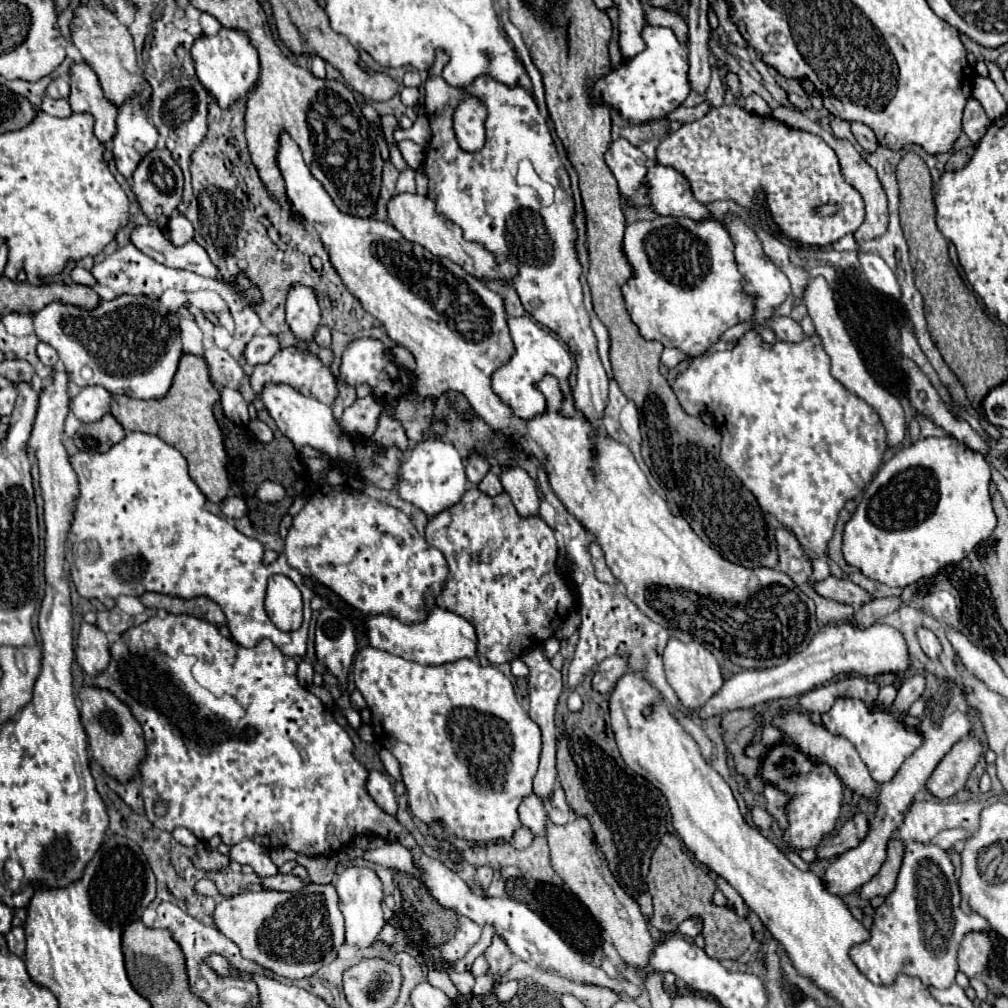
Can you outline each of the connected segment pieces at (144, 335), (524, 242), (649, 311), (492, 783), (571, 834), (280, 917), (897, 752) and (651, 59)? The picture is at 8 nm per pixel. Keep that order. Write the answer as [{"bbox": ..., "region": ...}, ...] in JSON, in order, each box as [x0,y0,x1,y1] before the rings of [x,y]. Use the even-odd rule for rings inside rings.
[{"bbox":[32,295,182,399],"region":[[[120,295],[94,309],[48,303],[32,315],[32,323],[38,339],[58,351],[72,383],[78,387],[100,385],[110,393],[160,399],[172,385],[182,353],[178,321],[156,299]]]},{"bbox":[424,51,608,425],"region":[[[438,51],[436,61],[430,67],[430,71],[428,71],[430,75],[426,81],[426,103],[424,103],[424,107],[426,107],[426,115],[430,119],[432,137],[430,137],[430,143],[426,149],[424,173],[428,175],[428,181],[430,181],[428,183],[430,199],[436,203],[438,213],[446,215],[450,221],[454,221],[464,231],[466,241],[474,241],[474,243],[480,243],[482,247],[486,247],[486,251],[490,251],[498,263],[508,259],[510,263],[516,265],[518,273],[514,275],[510,285],[516,289],[524,309],[538,323],[542,323],[552,333],[556,333],[562,341],[566,341],[566,345],[574,353],[576,367],[578,367],[578,373],[576,373],[578,385],[572,389],[574,403],[576,403],[576,409],[580,409],[580,413],[584,413],[584,417],[588,417],[594,425],[598,425],[602,411],[604,411],[604,405],[606,405],[606,397],[608,397],[608,377],[606,377],[606,371],[600,363],[600,357],[596,351],[596,337],[594,337],[594,331],[590,327],[590,317],[588,317],[584,303],[582,303],[582,285],[578,281],[582,267],[576,261],[576,251],[574,251],[576,231],[572,227],[574,199],[572,199],[572,191],[570,191],[570,179],[568,179],[568,173],[566,173],[560,157],[558,157],[554,139],[552,139],[548,125],[546,125],[546,119],[540,115],[530,91],[526,91],[522,85],[508,87],[508,85],[492,79],[490,75],[482,75],[466,91],[480,97],[488,107],[488,117],[484,123],[486,125],[486,143],[476,153],[462,151],[456,137],[454,137],[454,129],[452,129],[452,109],[456,107],[456,101],[460,101],[462,91],[452,89],[442,79],[444,63],[446,63],[446,55],[442,51]],[[522,159],[530,159],[536,173],[544,181],[554,185],[556,199],[550,207],[542,207],[536,199],[536,193],[530,187],[518,187],[516,185],[516,169],[518,169],[518,161],[522,161]]]},{"bbox":[622,217,752,357],"region":[[[656,217],[652,221],[636,221],[626,225],[622,249],[632,267],[632,277],[624,281],[622,295],[626,311],[644,339],[660,341],[664,347],[676,347],[696,357],[710,349],[728,327],[752,315],[752,303],[742,293],[740,271],[732,257],[732,239],[718,219],[708,217],[694,221],[688,217]]]},{"bbox":[354,647,540,845],"region":[[[364,647],[356,659],[354,659],[354,683],[360,689],[362,697],[368,703],[368,709],[372,713],[372,729],[374,729],[374,737],[376,741],[386,747],[400,763],[400,771],[402,771],[402,781],[406,785],[408,791],[408,805],[410,811],[422,819],[426,825],[430,825],[432,821],[440,821],[444,825],[444,829],[456,837],[462,839],[472,839],[478,841],[478,845],[484,845],[490,839],[510,839],[512,833],[520,827],[520,819],[518,819],[518,805],[522,801],[522,797],[532,793],[532,779],[536,775],[538,769],[538,757],[540,757],[540,729],[538,725],[526,715],[526,711],[522,709],[522,705],[518,703],[516,695],[514,695],[514,687],[510,683],[510,679],[498,671],[492,665],[482,665],[474,659],[458,659],[452,663],[444,663],[444,665],[420,665],[414,661],[406,661],[398,655],[390,655],[386,651],[374,649],[374,647]]]},{"bbox":[546,815,654,965],"region":[[[574,815],[572,823],[560,827],[546,827],[546,837],[554,871],[590,909],[594,919],[606,929],[618,955],[628,961],[628,965],[644,965],[644,957],[648,957],[648,949],[652,949],[654,939],[646,929],[644,915],[640,913],[636,901],[614,879],[600,845],[596,845],[596,839],[592,837],[590,821],[582,815]]]},{"bbox":[212,883,344,979],"region":[[[308,883],[294,893],[244,891],[240,895],[226,897],[222,903],[218,903],[212,919],[218,925],[220,933],[238,945],[240,953],[246,959],[256,961],[264,969],[270,969],[276,975],[282,975],[288,979],[304,979],[314,975],[322,965],[332,963],[336,959],[338,949],[344,943],[344,917],[338,909],[338,897],[336,897],[334,885]]]},{"bbox":[822,697,924,785],"region":[[[838,697],[832,709],[822,713],[822,727],[832,735],[848,739],[866,763],[872,779],[880,785],[892,781],[904,759],[908,759],[924,743],[924,735],[918,729],[906,727],[898,713],[886,711],[878,703],[866,703],[852,697]]]},{"bbox":[592,25,690,123],"region":[[[646,25],[642,37],[646,41],[646,49],[622,67],[614,69],[610,75],[598,79],[592,87],[592,95],[602,97],[610,107],[616,107],[626,119],[634,123],[666,117],[690,93],[688,49],[680,45],[674,31],[668,27]]]}]

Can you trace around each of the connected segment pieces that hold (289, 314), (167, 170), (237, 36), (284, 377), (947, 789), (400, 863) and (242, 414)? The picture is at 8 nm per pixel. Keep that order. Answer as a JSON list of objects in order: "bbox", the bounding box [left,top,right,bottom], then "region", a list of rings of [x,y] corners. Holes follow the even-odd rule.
[{"bbox":[286,285,320,343],"region":[[[294,285],[286,301],[286,323],[300,343],[316,337],[320,325],[320,307],[314,291],[304,285]]]},{"bbox":[132,149,184,221],"region":[[[152,149],[148,155],[142,157],[142,161],[138,163],[138,167],[134,169],[134,175],[132,175],[132,191],[150,221],[158,221],[158,215],[156,215],[158,209],[162,209],[162,215],[166,219],[174,213],[174,209],[178,207],[178,203],[182,199],[182,187],[184,187],[182,171],[180,171],[178,163],[172,159],[168,149]]]},{"bbox":[190,27,260,107],"region":[[[222,27],[216,35],[202,35],[192,43],[190,53],[192,53],[194,65],[196,65],[196,75],[198,75],[200,83],[208,89],[208,93],[222,107],[230,107],[236,103],[236,99],[244,99],[248,95],[248,91],[256,85],[256,77],[260,71],[258,53],[242,29]],[[222,39],[228,39],[232,43],[230,53],[222,53],[222,49],[220,49]]]},{"bbox":[250,347,336,405],"region":[[[296,347],[292,349],[282,349],[276,353],[276,357],[272,357],[270,363],[266,365],[256,365],[254,373],[250,375],[250,383],[254,393],[260,393],[260,385],[264,385],[264,381],[276,381],[276,383],[288,383],[294,389],[298,389],[300,393],[308,395],[308,397],[316,397],[320,399],[324,405],[330,405],[336,399],[336,379],[334,375],[320,363],[320,359],[316,355],[308,355],[298,351]]]},{"bbox":[926,735,984,799],"region":[[[974,735],[958,741],[932,771],[932,775],[926,781],[926,789],[938,799],[948,799],[954,793],[958,793],[964,787],[982,751],[984,747]]]},{"bbox":[364,843,416,873],"region":[[[384,843],[382,847],[378,849],[372,849],[372,851],[366,851],[364,853],[364,859],[380,865],[380,867],[386,867],[386,869],[392,869],[392,871],[400,871],[400,873],[416,873],[416,869],[412,867],[412,855],[408,853],[408,849],[404,849],[400,843]]]},{"bbox":[222,389,250,425],"region":[[[224,389],[222,391],[222,407],[224,407],[224,415],[228,419],[232,419],[238,425],[248,425],[248,421],[250,421],[248,419],[248,403],[240,395],[240,391]]]}]

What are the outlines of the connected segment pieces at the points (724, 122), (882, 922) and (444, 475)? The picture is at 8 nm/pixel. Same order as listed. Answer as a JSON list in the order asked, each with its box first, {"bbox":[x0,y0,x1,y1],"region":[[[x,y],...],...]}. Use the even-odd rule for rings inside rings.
[{"bbox":[656,105,864,247],"region":[[[724,105],[710,109],[702,119],[684,123],[680,129],[668,133],[656,149],[656,163],[680,171],[690,183],[690,189],[700,203],[710,203],[716,199],[734,199],[736,203],[750,207],[756,193],[764,191],[770,215],[778,223],[782,235],[812,247],[832,245],[846,233],[854,233],[864,221],[864,201],[860,193],[844,181],[836,153],[820,137],[792,129],[772,117],[762,119],[758,115],[748,113],[740,105]],[[826,201],[838,203],[840,213],[832,217],[812,215],[812,209]]]},{"bbox":[850,843,988,989],"region":[[[904,843],[904,861],[902,861],[902,877],[898,877],[894,891],[886,897],[886,901],[876,909],[874,923],[870,927],[870,939],[858,943],[850,949],[850,959],[854,965],[876,985],[892,985],[898,975],[908,975],[920,979],[926,987],[946,989],[954,983],[958,973],[956,953],[960,941],[970,931],[986,931],[988,921],[980,915],[964,915],[960,911],[960,891],[954,875],[954,865],[944,849],[932,843]]]},{"bbox":[398,415,466,515],"region":[[[432,415],[430,419],[430,427],[424,433],[422,441],[418,441],[416,445],[410,447],[408,457],[402,461],[400,469],[398,469],[398,497],[420,507],[426,515],[436,515],[452,505],[456,505],[464,491],[466,491],[466,469],[462,463],[460,453],[456,451],[456,447],[448,441],[442,441],[438,437],[438,433],[442,433],[446,429],[446,421]]]}]

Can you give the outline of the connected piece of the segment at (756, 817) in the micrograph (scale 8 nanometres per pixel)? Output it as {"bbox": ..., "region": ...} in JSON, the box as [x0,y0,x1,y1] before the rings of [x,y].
{"bbox":[752,805,772,829],"region":[[[756,805],[754,809],[752,809],[752,821],[754,821],[754,825],[756,827],[760,827],[760,829],[768,829],[770,825],[772,825],[772,815],[764,809],[764,807],[760,807],[760,805]]]}

